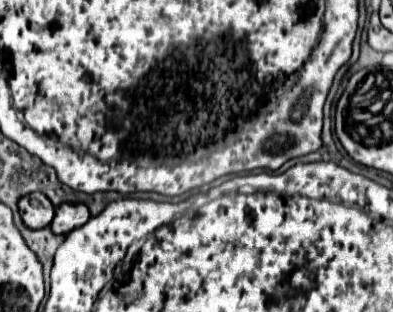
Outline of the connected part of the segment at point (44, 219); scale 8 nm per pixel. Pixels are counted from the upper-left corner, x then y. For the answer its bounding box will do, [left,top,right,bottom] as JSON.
[18,192,54,230]

